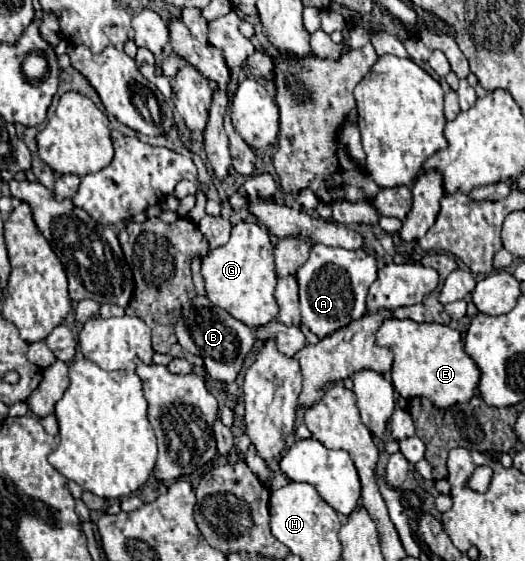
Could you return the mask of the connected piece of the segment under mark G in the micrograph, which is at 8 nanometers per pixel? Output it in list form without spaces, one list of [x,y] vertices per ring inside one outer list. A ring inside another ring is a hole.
[[[239,221],[237,225],[233,225],[231,239],[225,245],[209,251],[201,259],[201,273],[205,279],[207,299],[251,329],[265,325],[277,317],[279,305],[273,295],[277,283],[273,245],[269,241],[267,229],[261,229],[257,223]]]

